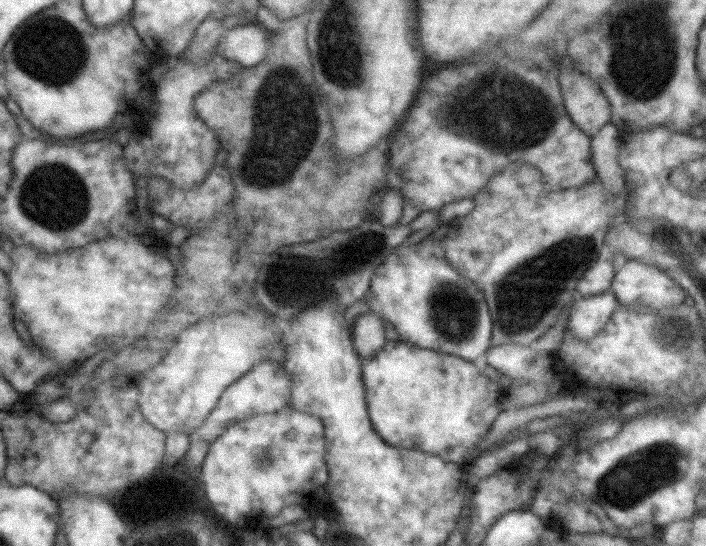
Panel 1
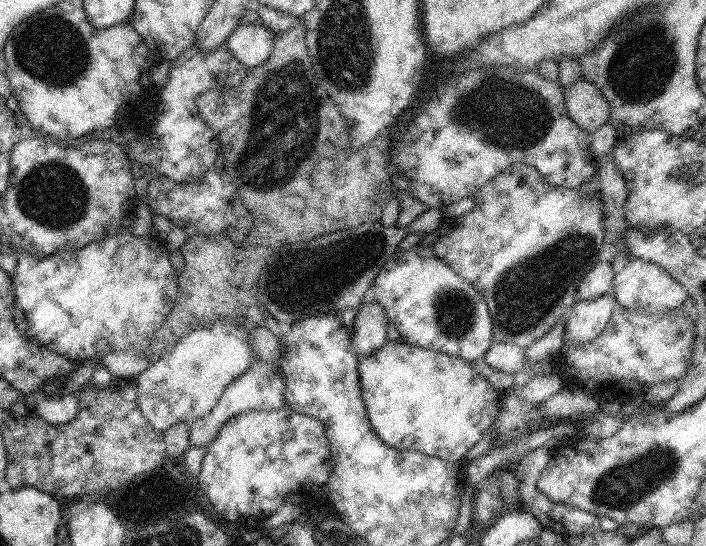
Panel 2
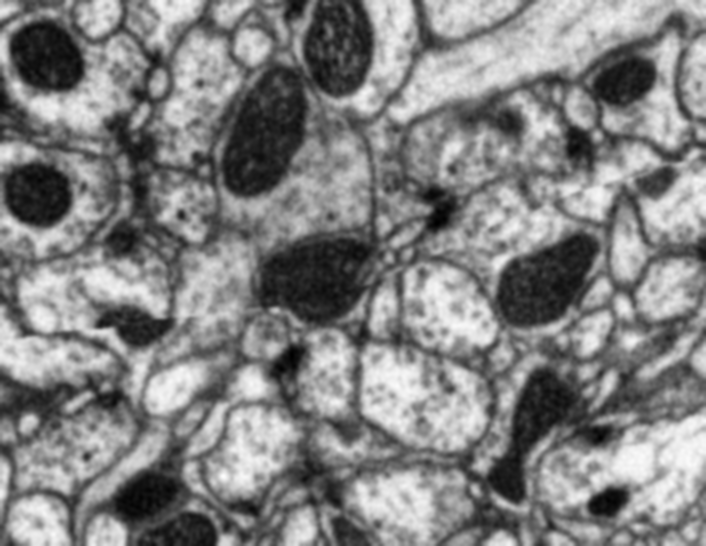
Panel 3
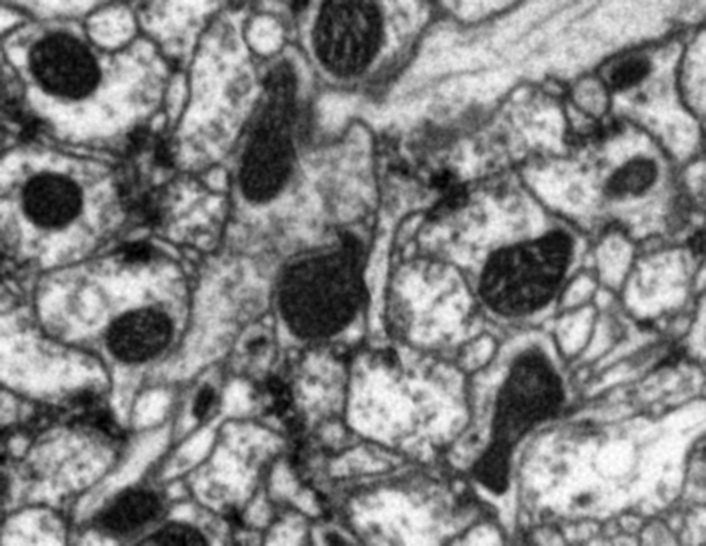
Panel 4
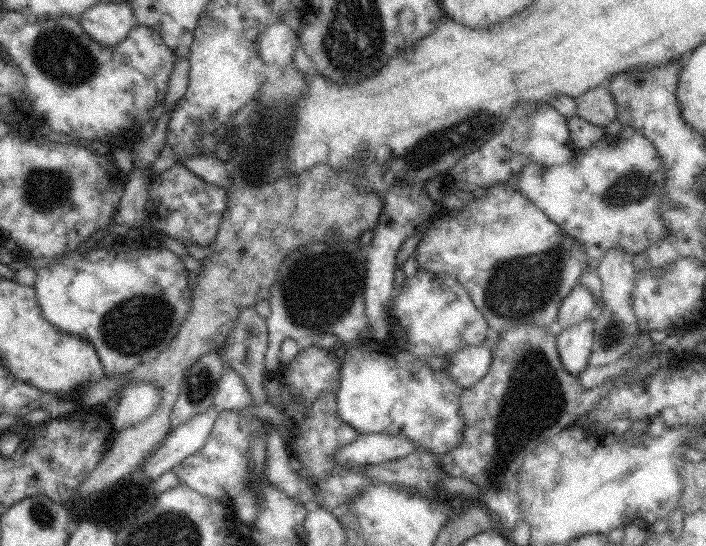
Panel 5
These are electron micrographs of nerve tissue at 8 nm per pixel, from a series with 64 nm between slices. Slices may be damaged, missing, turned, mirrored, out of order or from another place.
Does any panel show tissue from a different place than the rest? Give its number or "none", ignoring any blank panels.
none

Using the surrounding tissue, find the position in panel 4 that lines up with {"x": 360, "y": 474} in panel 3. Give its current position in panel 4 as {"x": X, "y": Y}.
{"x": 353, "y": 487}

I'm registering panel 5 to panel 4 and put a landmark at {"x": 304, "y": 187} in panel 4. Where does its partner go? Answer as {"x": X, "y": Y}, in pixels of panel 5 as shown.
{"x": 300, "y": 177}

